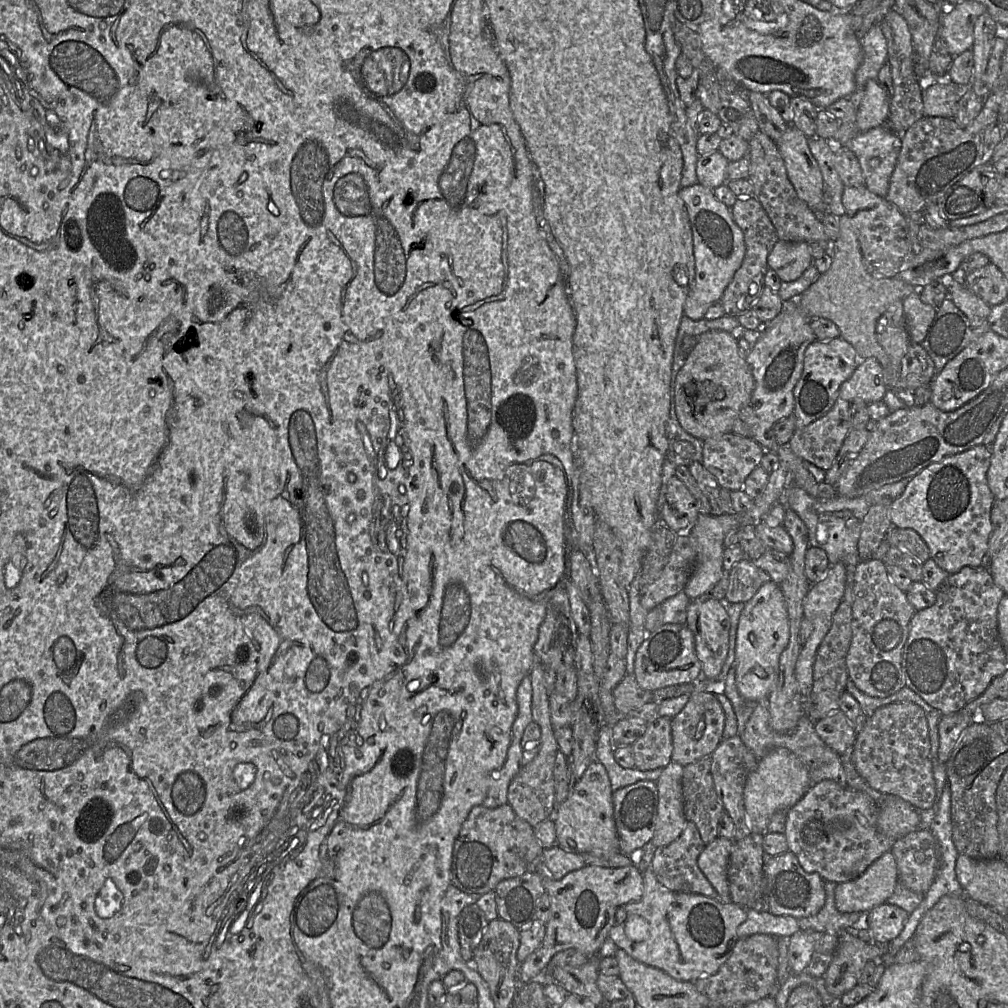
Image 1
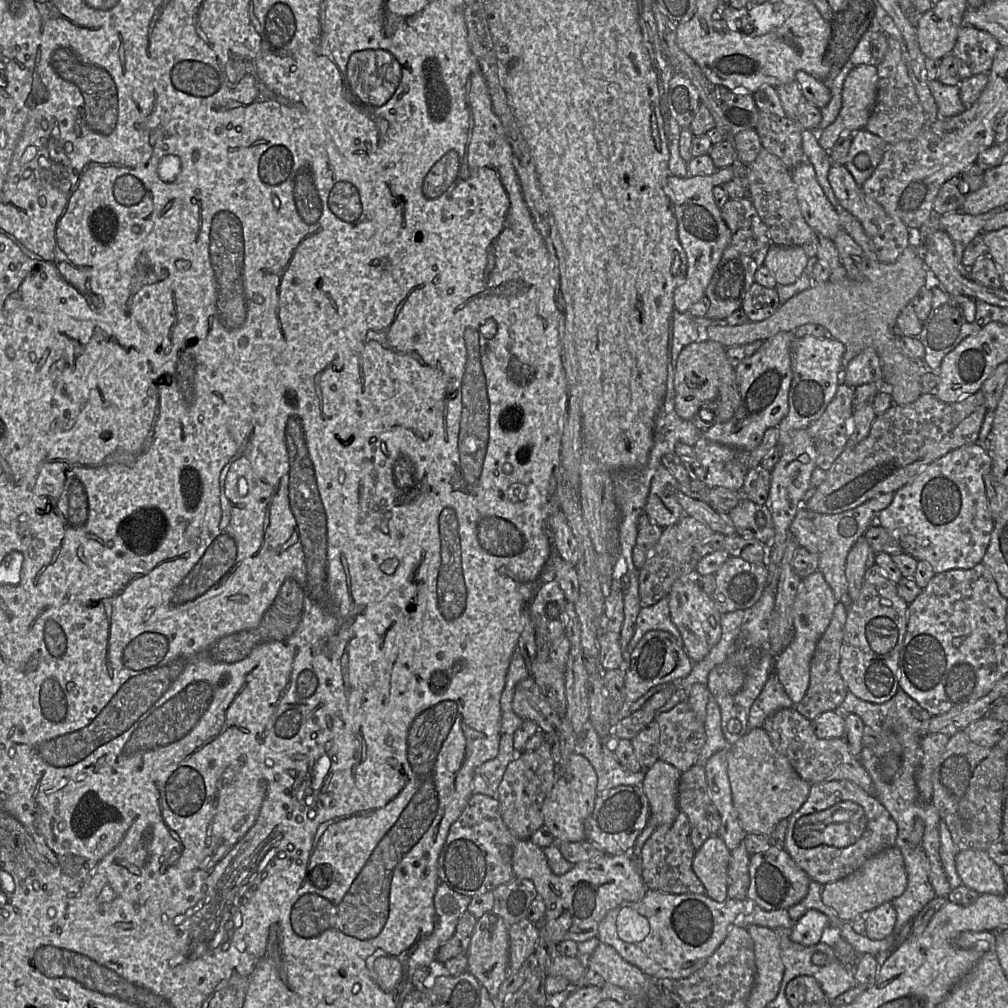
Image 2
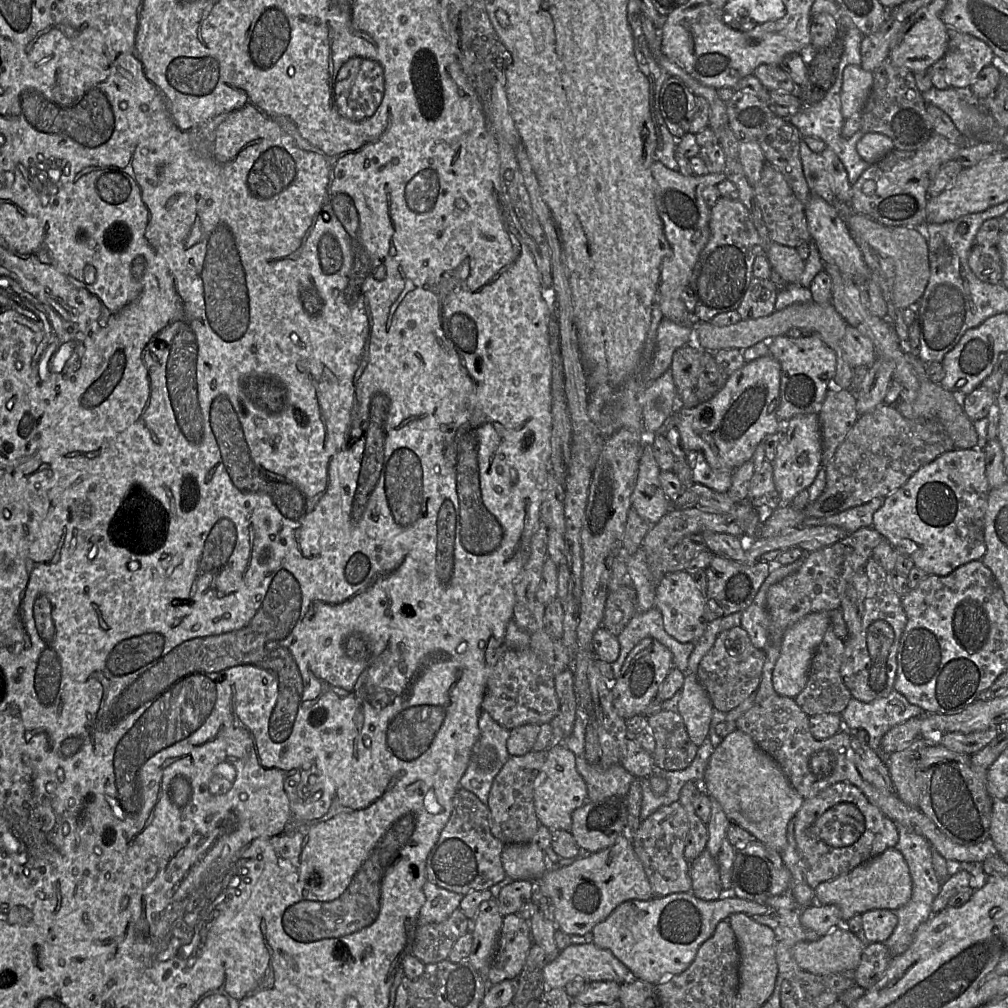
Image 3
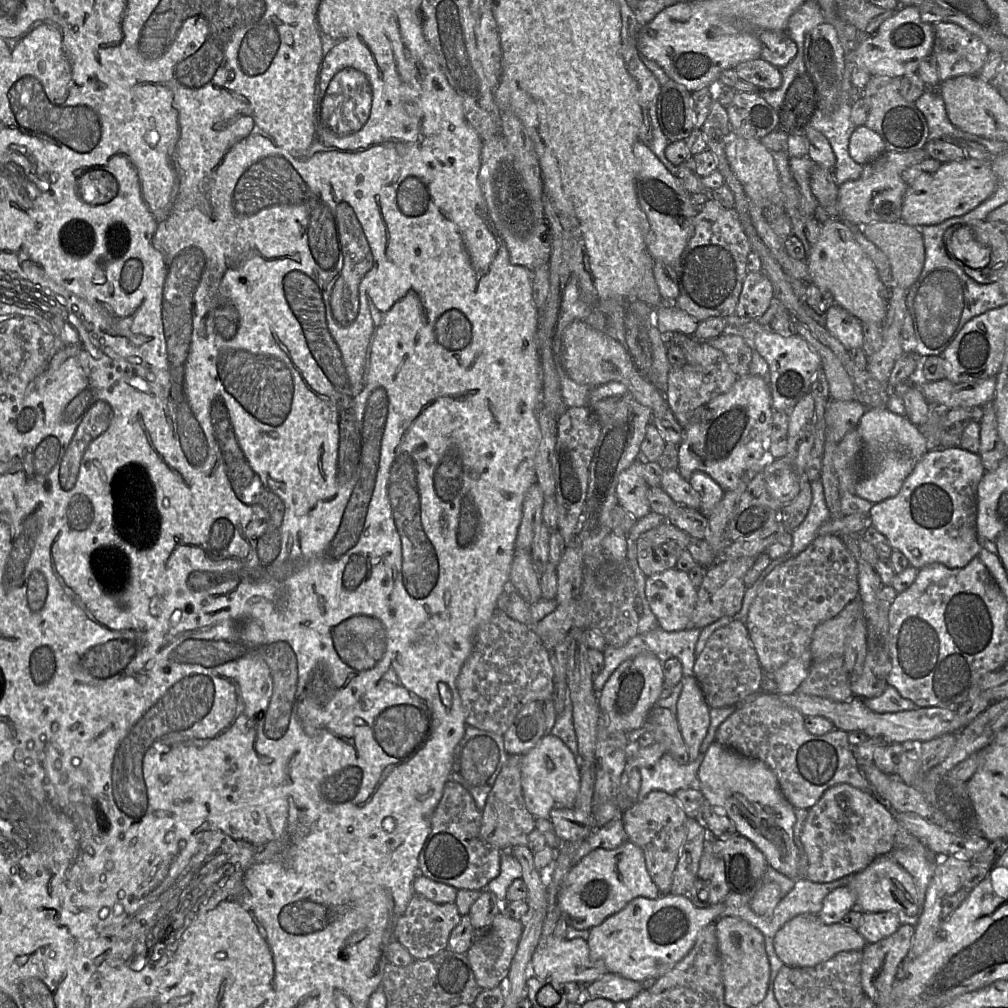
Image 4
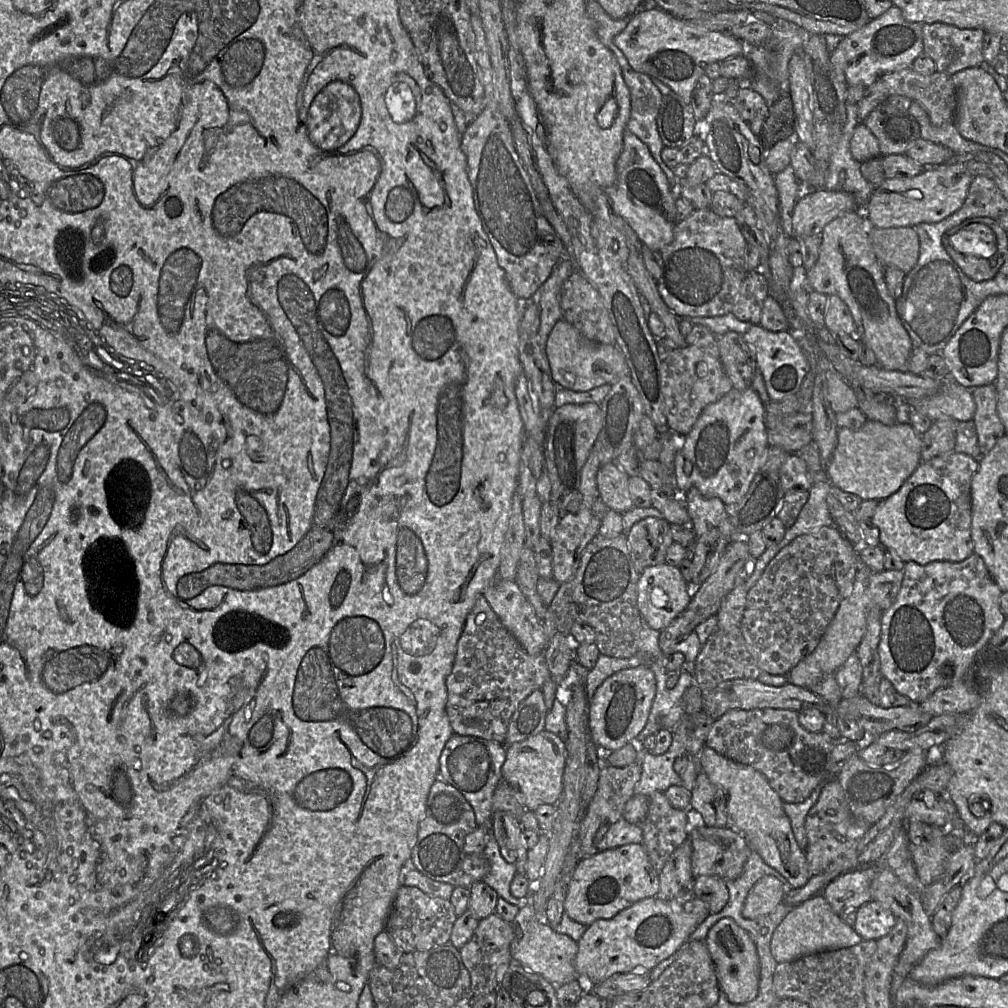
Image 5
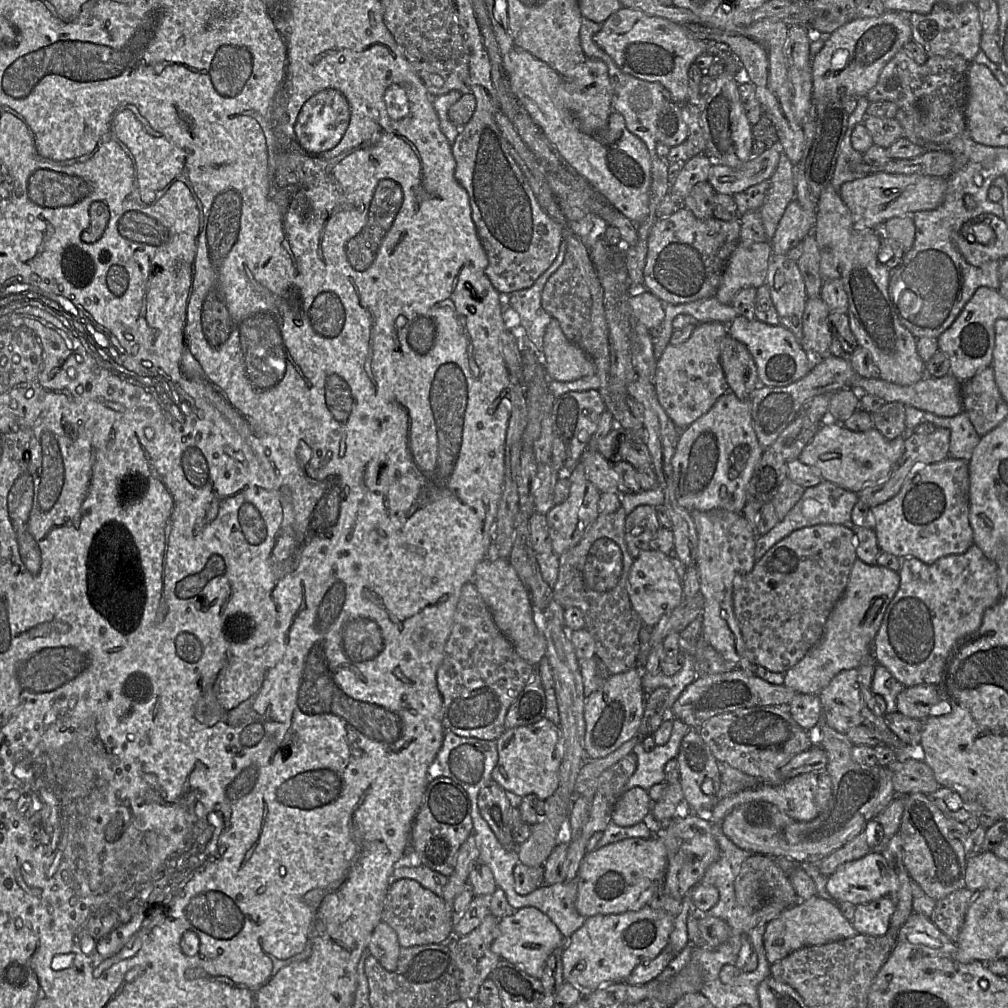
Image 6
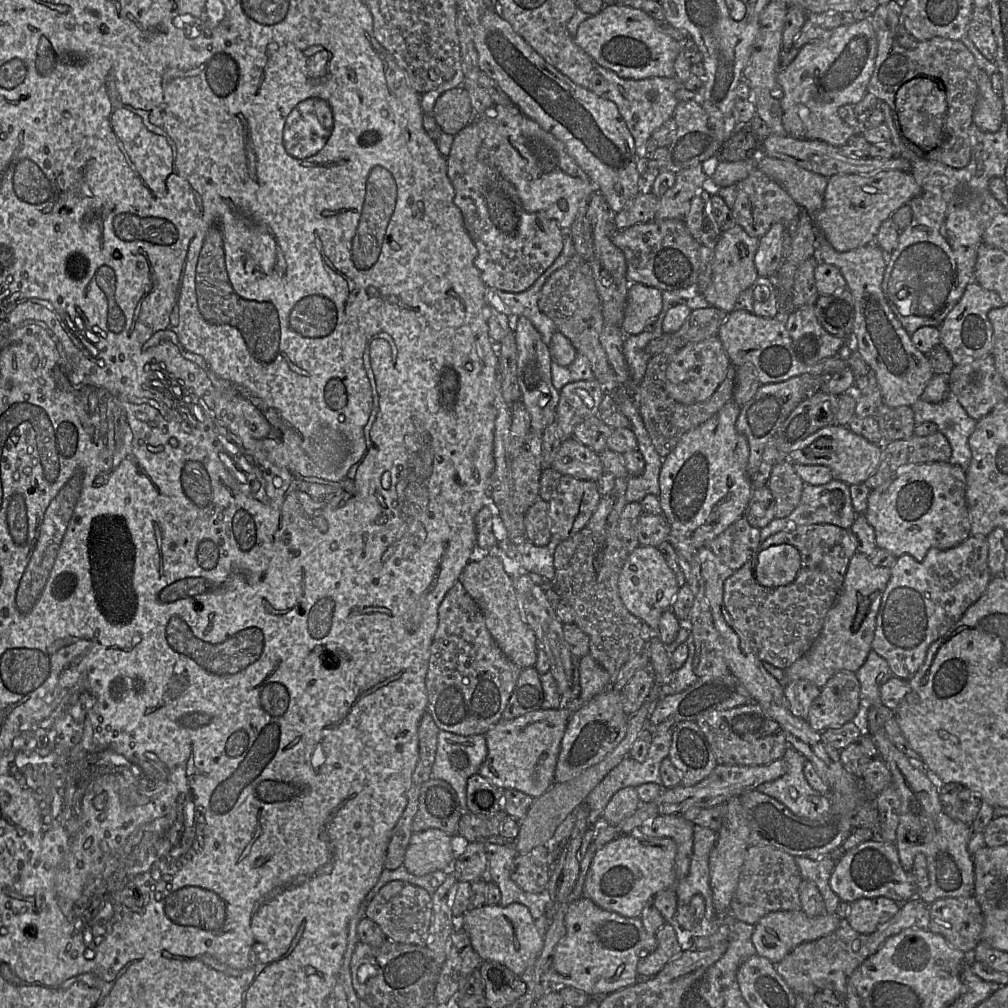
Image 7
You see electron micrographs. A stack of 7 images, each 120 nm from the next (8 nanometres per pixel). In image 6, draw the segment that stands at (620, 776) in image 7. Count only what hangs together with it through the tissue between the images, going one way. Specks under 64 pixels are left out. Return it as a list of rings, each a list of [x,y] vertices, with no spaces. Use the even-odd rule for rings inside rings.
[[[673,719],[673,727],[668,742],[664,745],[656,745],[650,752],[644,750],[641,742],[637,743],[633,748],[633,753],[637,756],[637,768],[624,786],[624,792],[633,787],[640,787],[649,790],[653,785],[665,782],[664,768],[666,763],[675,759],[678,755],[679,748],[683,737],[690,731],[691,727],[679,719]]]

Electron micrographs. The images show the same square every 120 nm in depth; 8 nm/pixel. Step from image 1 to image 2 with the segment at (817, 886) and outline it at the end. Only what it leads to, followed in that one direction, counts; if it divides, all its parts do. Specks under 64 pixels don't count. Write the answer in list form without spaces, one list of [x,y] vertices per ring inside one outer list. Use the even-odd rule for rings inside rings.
[[[775,845],[766,851],[750,855],[750,884],[747,897],[764,910],[788,909],[799,903],[807,894],[810,877],[798,867],[785,848]]]

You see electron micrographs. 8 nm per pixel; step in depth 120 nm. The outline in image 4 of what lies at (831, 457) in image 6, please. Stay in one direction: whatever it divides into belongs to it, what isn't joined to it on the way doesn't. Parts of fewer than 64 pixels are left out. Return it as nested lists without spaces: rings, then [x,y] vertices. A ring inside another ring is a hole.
[[[867,409],[856,426],[863,441],[858,461],[859,479],[855,495],[872,503],[896,496],[906,478],[928,451],[928,442],[921,429],[906,416],[892,413],[889,409]]]

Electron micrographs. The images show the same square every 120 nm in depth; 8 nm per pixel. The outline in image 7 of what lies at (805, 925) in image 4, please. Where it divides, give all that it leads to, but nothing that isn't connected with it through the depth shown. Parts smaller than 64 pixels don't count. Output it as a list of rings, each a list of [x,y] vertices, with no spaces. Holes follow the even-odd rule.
[[[802,909],[773,911],[763,916],[755,924],[751,938],[757,954],[777,964],[799,944],[817,940],[835,931],[839,927],[840,921],[841,918],[835,913],[812,917]]]

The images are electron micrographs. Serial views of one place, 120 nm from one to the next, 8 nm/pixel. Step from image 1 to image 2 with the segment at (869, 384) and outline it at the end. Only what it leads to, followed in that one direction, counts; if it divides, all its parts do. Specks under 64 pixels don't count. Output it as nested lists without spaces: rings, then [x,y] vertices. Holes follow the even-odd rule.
[[[865,348],[849,362],[843,370],[842,382],[851,388],[868,383],[883,384],[880,359],[874,349]]]

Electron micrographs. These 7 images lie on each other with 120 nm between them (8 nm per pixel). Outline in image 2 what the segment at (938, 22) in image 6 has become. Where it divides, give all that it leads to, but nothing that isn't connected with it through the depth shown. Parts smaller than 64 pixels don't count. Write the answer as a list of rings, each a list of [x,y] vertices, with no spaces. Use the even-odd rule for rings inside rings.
[[[969,25],[960,27],[951,55],[957,59],[961,82],[977,74],[989,73],[999,47],[999,42],[989,32]]]

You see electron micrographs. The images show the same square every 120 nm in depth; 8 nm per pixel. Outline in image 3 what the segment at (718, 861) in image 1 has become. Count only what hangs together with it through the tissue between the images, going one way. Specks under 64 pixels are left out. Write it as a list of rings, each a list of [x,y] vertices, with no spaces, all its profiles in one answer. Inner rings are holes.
[[[707,849],[690,863],[690,877],[690,892],[699,899],[712,901],[725,894],[721,886],[718,863]]]

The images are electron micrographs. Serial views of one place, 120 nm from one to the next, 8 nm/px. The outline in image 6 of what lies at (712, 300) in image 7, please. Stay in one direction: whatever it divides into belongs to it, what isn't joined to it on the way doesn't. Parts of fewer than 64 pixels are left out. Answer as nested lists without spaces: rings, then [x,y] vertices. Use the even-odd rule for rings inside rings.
[[[768,241],[751,245],[740,242],[723,269],[715,298],[730,305],[735,295],[745,287],[765,285],[771,254]]]

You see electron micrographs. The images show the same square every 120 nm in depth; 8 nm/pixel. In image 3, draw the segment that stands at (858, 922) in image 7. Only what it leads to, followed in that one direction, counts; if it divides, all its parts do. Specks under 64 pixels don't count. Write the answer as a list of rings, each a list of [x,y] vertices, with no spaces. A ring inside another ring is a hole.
[[[873,909],[862,915],[862,934],[866,942],[885,942],[898,923],[897,914],[890,909]]]

